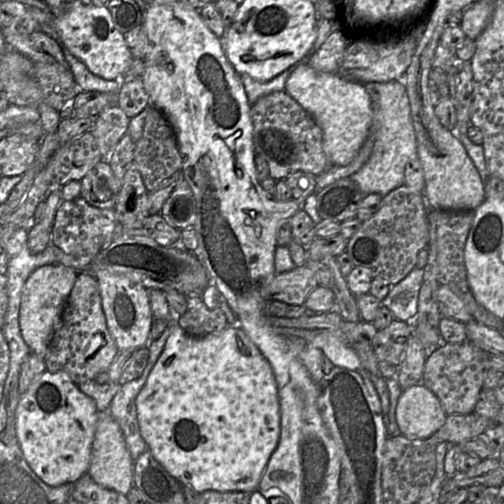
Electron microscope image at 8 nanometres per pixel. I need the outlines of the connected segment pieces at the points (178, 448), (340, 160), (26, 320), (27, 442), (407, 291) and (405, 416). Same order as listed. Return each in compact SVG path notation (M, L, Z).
M150 289L148 296L153 317L165 320L171 329L171 333L145 385L136 397L137 420L147 448L171 476L182 485L191 487L198 494L208 490L219 492L257 491L269 458L277 446L281 428L278 388L270 364L239 326L237 328L226 326L223 330L206 336L191 336L179 326L180 315L168 305L164 292L158 289Z
M308 64L297 68L286 81L285 92L297 101L320 127L323 151L331 165L350 164L371 134L372 99L363 83L333 73L318 72Z
M54 263L34 270L24 284L19 311L20 330L30 351L41 359L44 359L52 336L61 325L62 313L76 278L74 268Z
M46 370L19 396L16 408L17 439L29 467L45 484L61 486L75 482L88 472L98 416L99 411L94 400L82 393L77 384L61 373Z
M415 267L402 281L392 285L388 295L381 301L381 305L391 311L395 320L411 322L415 319L423 275L423 269Z
M421 383L404 389L395 409L401 435L409 440L431 437L447 416L439 398Z

